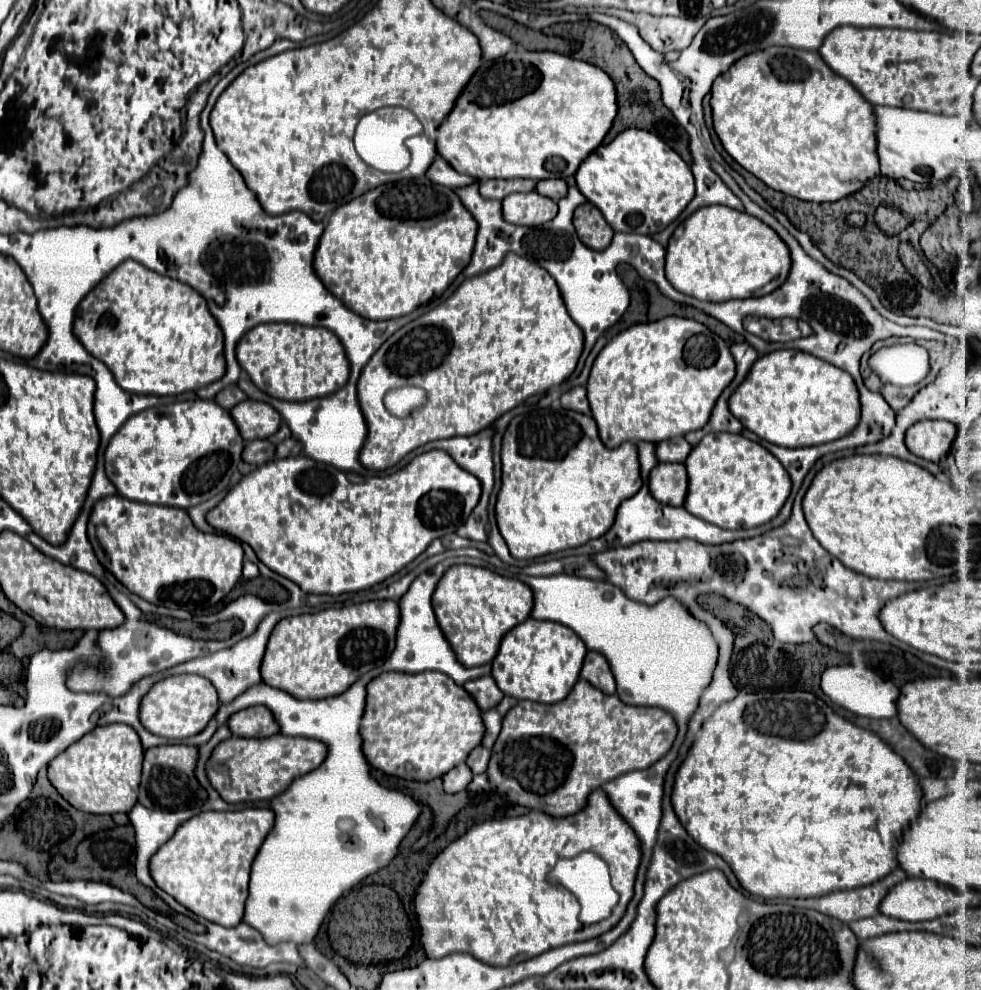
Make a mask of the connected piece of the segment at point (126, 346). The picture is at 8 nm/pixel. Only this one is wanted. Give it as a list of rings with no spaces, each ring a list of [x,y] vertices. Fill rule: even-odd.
[[[133,259],[115,267],[79,303],[73,327],[75,325],[75,335],[83,347],[93,357],[103,361],[115,375],[119,387],[129,393],[179,395],[211,385],[225,375],[225,341],[221,337],[221,327],[209,313],[207,301],[201,297],[201,293],[193,291],[181,281],[159,275]]]

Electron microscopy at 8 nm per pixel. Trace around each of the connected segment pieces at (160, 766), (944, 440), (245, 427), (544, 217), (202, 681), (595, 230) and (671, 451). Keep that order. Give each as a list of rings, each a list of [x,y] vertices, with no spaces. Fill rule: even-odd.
[[[163,745],[145,751],[143,779],[139,803],[149,809],[161,811],[181,811],[187,807],[201,807],[207,801],[207,791],[195,777],[195,767],[199,759],[199,749],[189,745]]]
[[[921,421],[907,431],[905,443],[921,459],[939,463],[951,449],[957,427],[949,421]]]
[[[247,399],[231,409],[231,415],[241,429],[241,435],[245,441],[255,441],[255,439],[267,439],[275,435],[281,427],[281,415],[263,401],[253,401]]]
[[[511,193],[501,201],[503,217],[515,225],[541,225],[557,215],[557,203],[539,193]]]
[[[173,675],[159,681],[141,701],[141,723],[155,735],[167,739],[187,739],[201,733],[219,709],[213,683],[201,675]]]
[[[583,203],[575,209],[573,225],[581,243],[595,251],[603,251],[611,243],[615,233],[603,219],[601,211],[591,203]]]
[[[673,437],[657,443],[657,459],[661,463],[683,463],[691,451],[691,445],[683,437]]]

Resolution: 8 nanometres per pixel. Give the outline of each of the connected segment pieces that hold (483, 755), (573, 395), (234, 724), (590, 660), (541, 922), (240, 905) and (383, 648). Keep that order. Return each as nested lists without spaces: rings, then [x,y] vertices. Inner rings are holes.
[[[481,745],[479,749],[471,751],[471,755],[467,757],[465,763],[471,767],[473,773],[485,773],[485,769],[489,767],[489,757],[491,757],[491,751]]]
[[[573,387],[571,391],[561,395],[561,405],[563,409],[573,409],[585,415],[591,415],[591,407],[587,401],[587,389],[585,387]]]
[[[249,707],[229,719],[229,727],[237,737],[269,737],[281,733],[273,713],[267,707]]]
[[[595,651],[587,653],[583,669],[581,669],[581,677],[587,679],[591,685],[595,685],[597,689],[601,689],[607,695],[613,695],[617,689],[611,667],[601,653],[595,653]]]
[[[595,789],[591,793],[589,805],[583,811],[569,817],[551,817],[543,811],[529,811],[521,817],[479,823],[471,827],[465,835],[461,835],[457,841],[449,843],[433,859],[421,885],[417,887],[415,913],[421,925],[423,949],[433,959],[441,959],[449,953],[469,953],[475,959],[489,965],[521,963],[567,943],[601,937],[603,933],[607,933],[607,929],[613,929],[625,915],[625,909],[633,899],[633,885],[639,865],[641,865],[641,841],[637,839],[629,823],[611,805],[603,789]],[[579,851],[593,851],[607,861],[611,869],[611,885],[621,895],[613,915],[601,921],[601,925],[583,927],[577,921],[579,903],[575,901],[575,897],[561,887],[547,885],[545,881],[547,873],[555,867],[559,857],[575,857]]]
[[[259,807],[199,813],[183,823],[151,857],[151,875],[163,891],[173,895],[195,915],[219,925],[237,925],[245,915],[253,859],[273,829],[273,823],[275,813]]]
[[[393,599],[287,617],[277,623],[269,637],[261,677],[267,685],[283,689],[297,699],[325,699],[345,693],[361,675],[391,657],[399,621],[399,603]]]

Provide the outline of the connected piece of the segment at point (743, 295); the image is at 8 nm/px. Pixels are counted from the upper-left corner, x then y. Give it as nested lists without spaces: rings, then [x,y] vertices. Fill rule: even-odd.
[[[721,205],[695,211],[675,229],[667,245],[667,279],[677,291],[701,301],[747,299],[771,293],[785,283],[789,269],[789,247],[773,229],[749,213]]]

